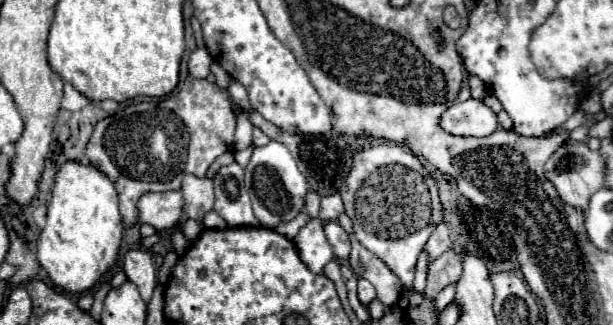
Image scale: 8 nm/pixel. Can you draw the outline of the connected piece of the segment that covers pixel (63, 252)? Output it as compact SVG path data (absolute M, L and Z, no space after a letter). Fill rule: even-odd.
M66 162L56 174L52 200L48 204L48 222L38 238L38 250L36 250L38 264L48 272L52 284L70 294L82 294L94 288L98 280L104 278L116 266L122 236L124 236L124 224L118 212L118 194L112 180L108 180L108 176L104 176L94 166L84 166L80 162Z

